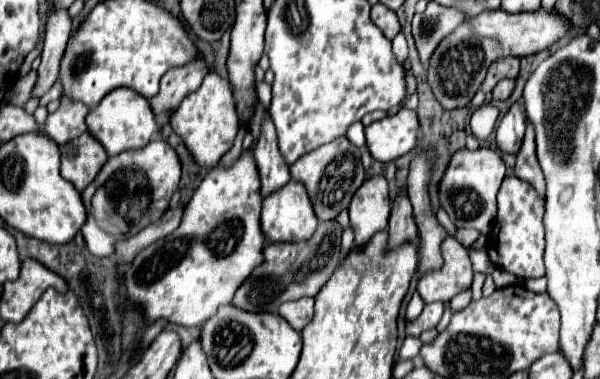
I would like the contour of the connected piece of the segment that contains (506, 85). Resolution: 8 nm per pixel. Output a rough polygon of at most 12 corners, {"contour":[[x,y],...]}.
{"contour":[[513,79],[499,81],[493,89],[493,99],[509,99],[513,93]]}

